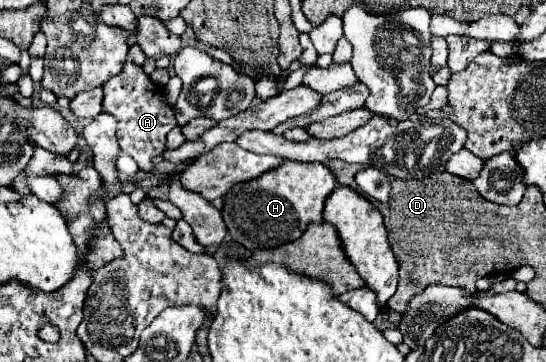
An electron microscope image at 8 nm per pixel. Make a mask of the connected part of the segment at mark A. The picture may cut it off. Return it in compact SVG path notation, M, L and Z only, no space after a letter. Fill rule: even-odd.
M126 60L122 72L104 84L102 110L118 120L118 144L122 152L130 154L142 172L154 172L154 154L162 154L166 150L167 134L178 126L178 122L174 110L164 102L162 90L150 80L142 66Z

